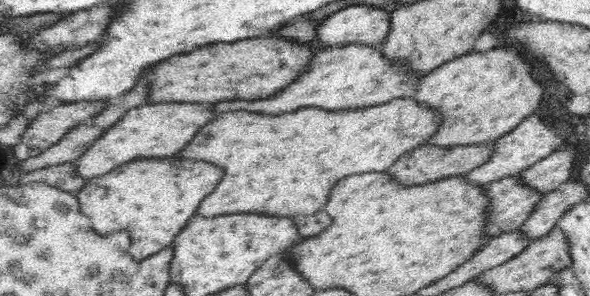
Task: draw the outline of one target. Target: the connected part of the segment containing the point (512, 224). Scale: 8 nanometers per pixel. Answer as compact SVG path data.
M518 175L499 178L486 185L484 191L490 195L490 212L486 214L488 222L484 228L486 238L497 237L520 228L546 194L520 183Z

